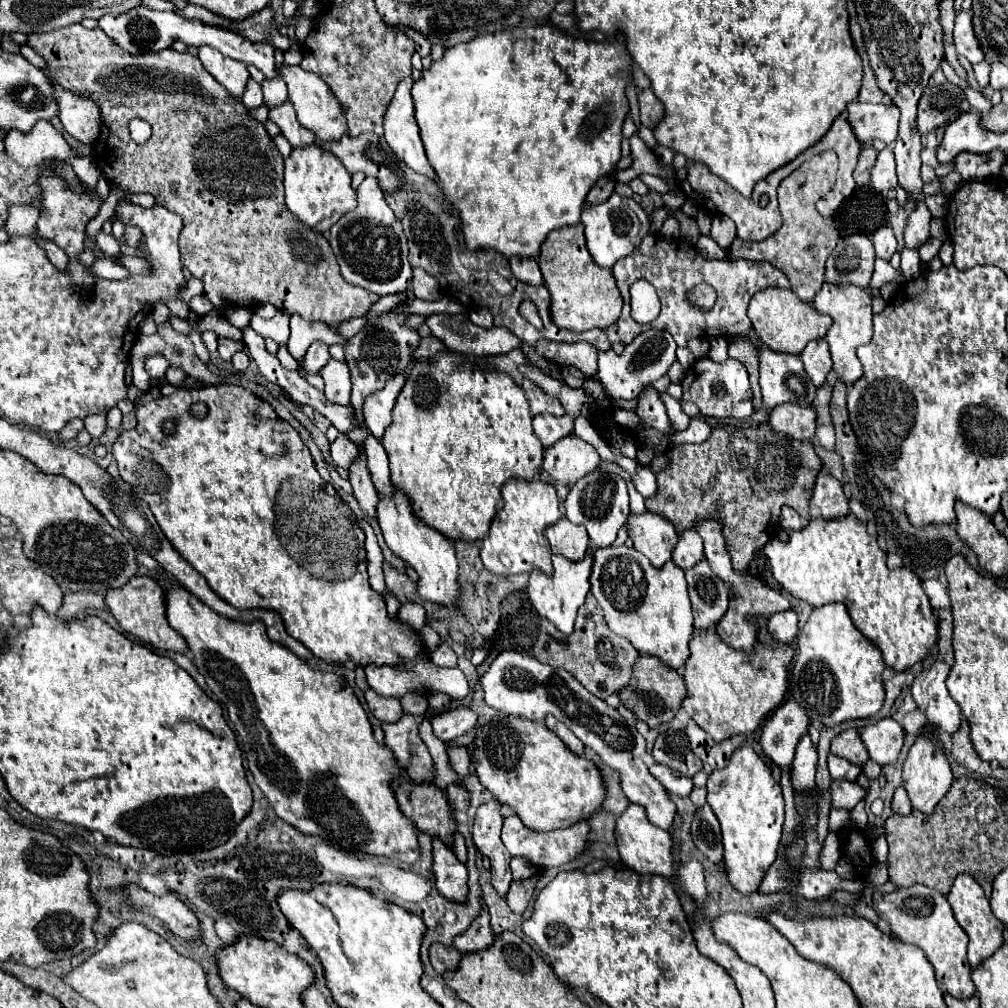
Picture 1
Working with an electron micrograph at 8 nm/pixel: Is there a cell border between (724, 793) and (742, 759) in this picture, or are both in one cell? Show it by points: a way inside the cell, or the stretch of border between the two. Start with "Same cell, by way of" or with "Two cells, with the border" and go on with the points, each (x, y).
Same cell, by way of (733, 777)

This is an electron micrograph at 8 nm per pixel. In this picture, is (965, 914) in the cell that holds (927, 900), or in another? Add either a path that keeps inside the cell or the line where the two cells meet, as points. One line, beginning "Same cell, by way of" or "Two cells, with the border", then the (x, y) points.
Two cells, with the border (947, 896), (948, 903), (951, 905), (958, 925), (962, 927), (969, 937), (967, 958), (971, 968)

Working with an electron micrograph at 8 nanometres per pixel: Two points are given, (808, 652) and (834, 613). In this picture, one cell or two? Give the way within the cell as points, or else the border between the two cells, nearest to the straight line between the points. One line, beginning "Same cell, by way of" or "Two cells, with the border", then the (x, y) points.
Same cell, by way of (805, 649)

